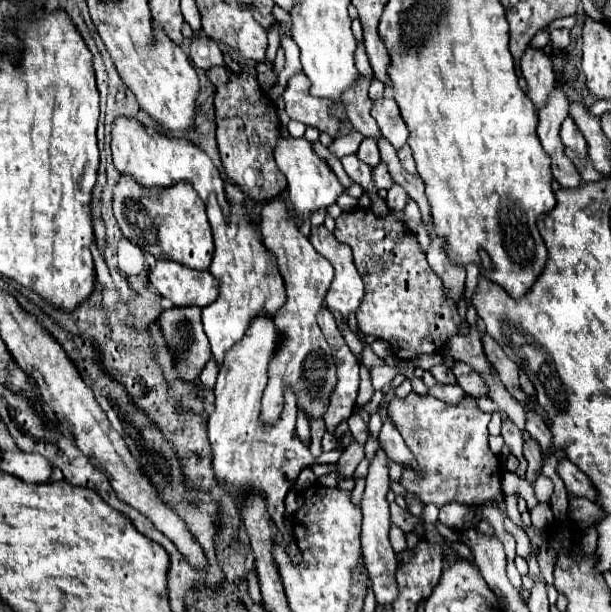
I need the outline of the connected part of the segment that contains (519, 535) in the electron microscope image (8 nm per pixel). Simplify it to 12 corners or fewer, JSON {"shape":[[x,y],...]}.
{"shape":[[510,518],[506,530],[516,538],[520,556],[530,558],[538,554],[530,538]]}

